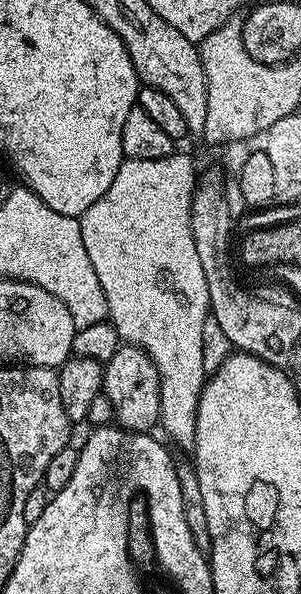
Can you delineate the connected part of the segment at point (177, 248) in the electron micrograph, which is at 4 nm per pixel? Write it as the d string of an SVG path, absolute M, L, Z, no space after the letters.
M176 150L171 156L165 158L153 158L152 160L128 160L124 159L123 165L117 170L109 190L93 202L93 206L85 209L82 216L78 217L81 226L81 242L85 242L85 250L89 253L89 262L93 262L93 270L97 270L97 282L101 282L101 290L105 290L105 302L107 303L107 314L109 322L117 330L120 341L123 344L132 344L135 348L140 348L157 366L157 374L161 382L161 410L159 411L160 429L167 431L166 439L172 445L179 448L194 449L195 435L197 434L197 406L199 396L203 392L203 385L209 375L204 367L202 358L201 330L204 326L211 310L209 302L209 282L205 282L205 270L201 270L201 261L197 254L197 245L193 242L193 230L191 229L191 198L195 193L197 183L197 168L183 150Z

